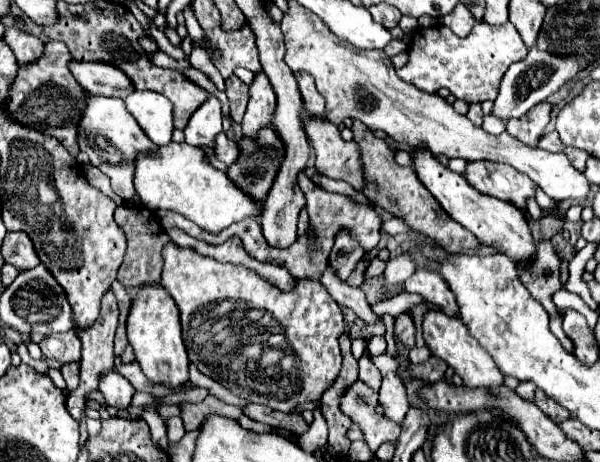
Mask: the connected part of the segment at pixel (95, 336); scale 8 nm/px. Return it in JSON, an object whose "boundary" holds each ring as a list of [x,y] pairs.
{"boundary":[[[109,290],[109,292],[103,296],[101,314],[99,314],[97,322],[93,324],[93,328],[87,328],[85,332],[77,332],[79,340],[83,342],[83,354],[81,354],[81,382],[79,382],[79,386],[77,386],[73,392],[67,394],[67,410],[69,410],[69,414],[71,414],[77,422],[83,418],[85,404],[87,404],[87,394],[93,392],[93,390],[97,390],[101,374],[113,370],[113,336],[115,336],[115,330],[117,330],[117,320],[119,320],[117,302],[115,302],[113,292]]]}

